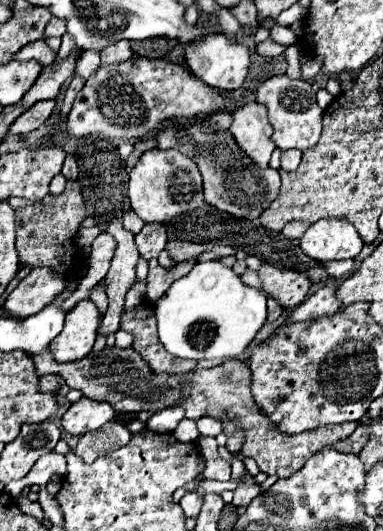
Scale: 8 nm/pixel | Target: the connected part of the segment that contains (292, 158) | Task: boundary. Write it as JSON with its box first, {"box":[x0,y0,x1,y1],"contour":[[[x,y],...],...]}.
{"box":[282,149,302,171],"contour":[[[296,149],[282,151],[282,169],[284,171],[294,171],[298,167],[300,159],[302,159],[302,151],[296,151]]]}

